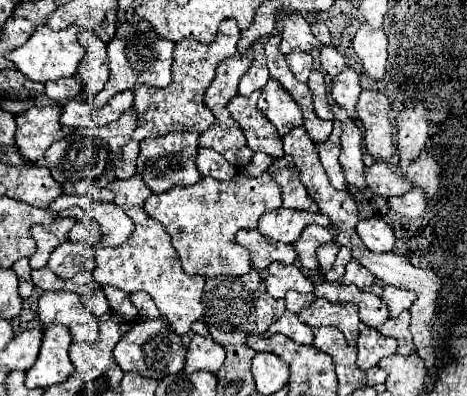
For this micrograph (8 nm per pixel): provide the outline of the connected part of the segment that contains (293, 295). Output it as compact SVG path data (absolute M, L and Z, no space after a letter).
M289 290L287 294L285 294L285 302L287 302L287 310L289 312L293 312L293 314L297 314L299 310L303 310L303 308L307 308L307 306L311 306L313 302L315 302L315 294L299 294L299 292L295 292L295 290Z

